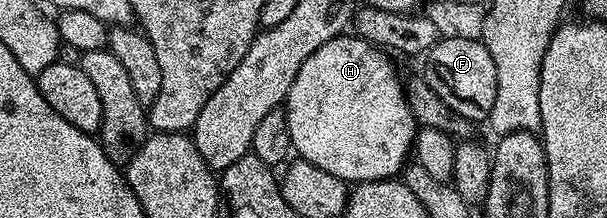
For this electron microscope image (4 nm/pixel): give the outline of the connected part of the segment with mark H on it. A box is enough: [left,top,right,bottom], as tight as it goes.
[285,34,417,184]

